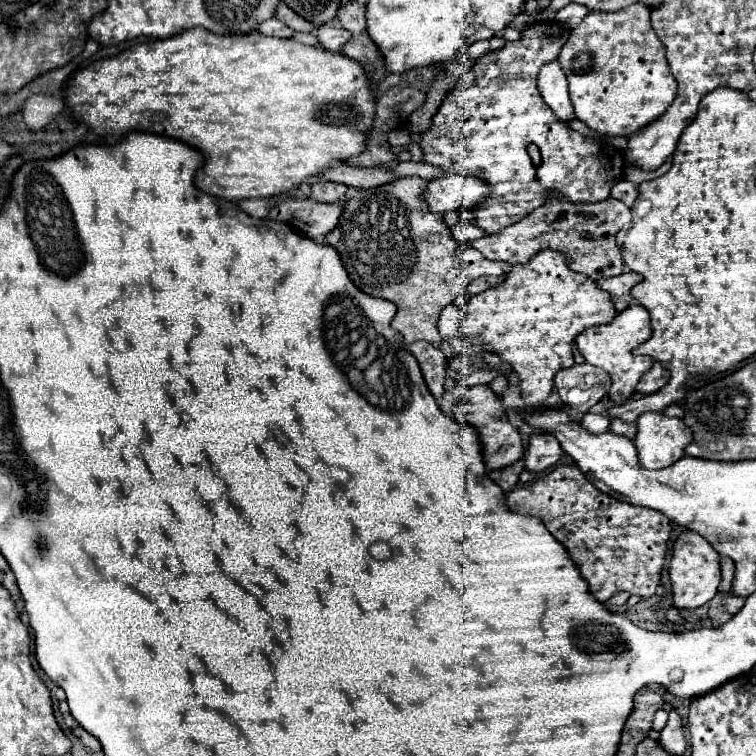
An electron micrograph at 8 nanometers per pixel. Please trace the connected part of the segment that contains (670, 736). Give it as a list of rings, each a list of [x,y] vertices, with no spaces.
[[[670,711],[670,719],[660,733],[660,745],[672,755],[684,755],[686,739],[684,739],[684,725],[678,711]]]

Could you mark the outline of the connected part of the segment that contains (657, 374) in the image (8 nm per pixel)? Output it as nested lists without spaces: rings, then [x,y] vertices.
[[[654,363],[652,369],[642,375],[642,381],[636,385],[636,393],[650,395],[660,391],[666,383],[668,383],[668,371],[660,363]]]

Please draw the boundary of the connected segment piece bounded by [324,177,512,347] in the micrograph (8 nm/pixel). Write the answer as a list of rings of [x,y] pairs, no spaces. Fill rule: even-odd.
[[[406,177],[376,189],[358,191],[346,203],[340,225],[326,235],[324,243],[338,251],[348,277],[362,293],[388,299],[398,307],[390,325],[404,337],[406,345],[422,339],[440,347],[442,337],[436,329],[440,311],[460,297],[470,281],[482,275],[498,277],[512,267],[488,261],[470,247],[458,257],[458,241],[444,225],[442,215],[426,209],[420,197],[422,189],[426,189],[424,179]]]

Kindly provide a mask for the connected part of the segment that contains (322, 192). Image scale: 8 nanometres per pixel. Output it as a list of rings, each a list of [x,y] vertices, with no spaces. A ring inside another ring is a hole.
[[[316,181],[312,185],[312,199],[322,201],[322,203],[332,203],[338,201],[348,193],[348,187],[342,183],[330,183],[330,181]]]

